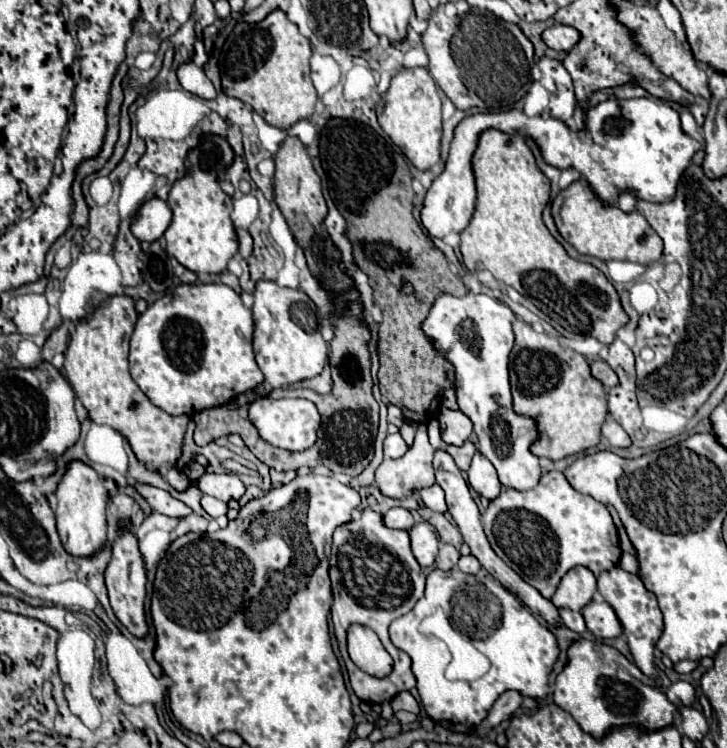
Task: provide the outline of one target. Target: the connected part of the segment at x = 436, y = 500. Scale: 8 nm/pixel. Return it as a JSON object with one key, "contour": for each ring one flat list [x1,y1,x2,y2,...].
{"contour":[[433,483,429,487,423,487,421,489,421,499,425,501,425,505,433,511,439,511,439,513,445,513,447,511,447,505,445,505,445,497,443,497,443,489]]}

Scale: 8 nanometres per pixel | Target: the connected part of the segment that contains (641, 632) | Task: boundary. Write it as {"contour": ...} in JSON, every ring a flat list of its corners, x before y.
{"contour":[[621,567,603,571,597,577,597,583,599,583,599,593,615,609,615,613,617,613,621,625,623,625,623,635,627,637,629,649,635,657,635,663,639,665,639,669,643,669,645,675,657,679,657,673,655,673,655,667,653,667,653,651,655,651,655,645,657,645,657,641,661,637,661,631,663,631,663,615,659,611,657,597,649,589,645,589,639,575,627,573]]}

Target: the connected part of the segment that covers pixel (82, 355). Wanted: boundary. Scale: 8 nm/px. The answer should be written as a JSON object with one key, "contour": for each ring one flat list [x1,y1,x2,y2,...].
{"contour":[[129,295,109,297,89,317,75,325,69,347,65,351,65,371,75,395,89,411,91,421,121,431,131,443,137,459,159,469,163,463,177,463,189,417,173,417,161,411,145,397,145,393,131,379,127,353,135,321,135,301]]}

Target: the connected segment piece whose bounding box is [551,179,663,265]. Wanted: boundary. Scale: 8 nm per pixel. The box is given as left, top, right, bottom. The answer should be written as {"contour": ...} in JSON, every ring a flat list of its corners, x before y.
{"contour":[[585,179,571,183,553,199,551,215,561,237,583,255,593,255,601,261,619,259,651,265,663,253,663,241,659,241,659,235,647,225,647,219,641,213,623,213,619,207,603,205]]}

